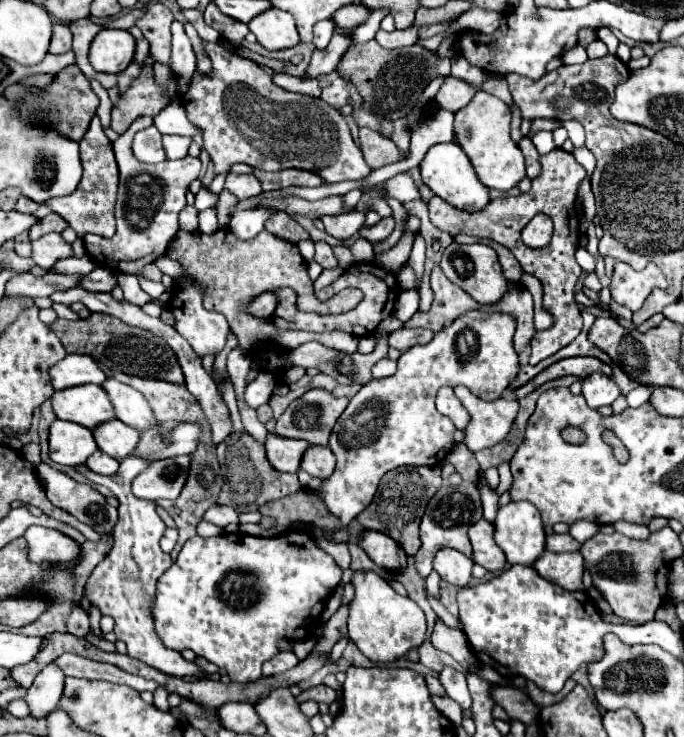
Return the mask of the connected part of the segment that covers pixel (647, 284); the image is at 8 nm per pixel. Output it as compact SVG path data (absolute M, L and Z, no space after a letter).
M616 263L610 281L610 293L616 303L628 307L630 311L638 311L650 291L664 283L666 277L656 265L648 265L644 271L634 271L626 263Z

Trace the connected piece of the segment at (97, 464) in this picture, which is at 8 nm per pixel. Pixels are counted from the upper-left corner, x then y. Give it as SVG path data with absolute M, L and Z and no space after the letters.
M96 451L96 453L92 453L92 457L88 457L86 467L98 475L114 475L118 471L120 463L114 457L106 455L104 451Z

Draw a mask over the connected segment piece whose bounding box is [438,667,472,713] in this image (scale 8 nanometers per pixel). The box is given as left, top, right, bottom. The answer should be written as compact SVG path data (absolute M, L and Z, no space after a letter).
M444 667L440 673L438 673L438 679L442 683L442 687L446 689L448 697L452 697L464 713L470 713L470 693L468 693L468 685L466 685L466 677L464 673L456 671L454 667Z

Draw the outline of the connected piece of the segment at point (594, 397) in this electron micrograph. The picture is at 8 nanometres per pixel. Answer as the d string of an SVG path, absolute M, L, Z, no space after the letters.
M592 373L582 381L582 395L592 409L598 409L602 405L612 405L618 399L620 389L612 377L604 373Z

